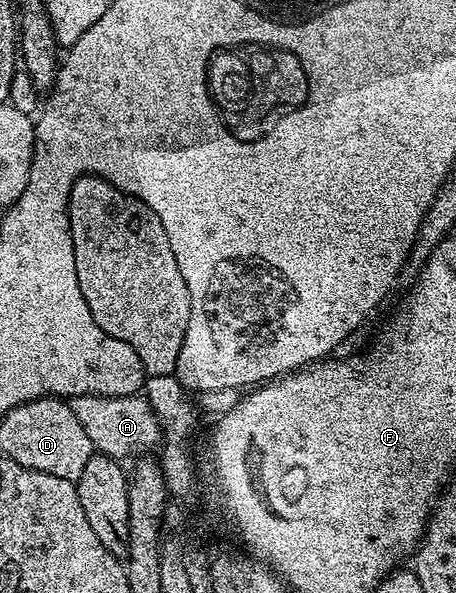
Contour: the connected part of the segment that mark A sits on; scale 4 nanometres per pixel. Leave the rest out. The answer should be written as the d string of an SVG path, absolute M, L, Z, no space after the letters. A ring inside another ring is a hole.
M143 393L130 396L82 394L71 399L70 405L74 416L78 416L82 429L86 431L86 436L90 436L93 451L117 460L132 460L152 451L150 449L155 446L156 441L157 444L161 441L160 419Z

